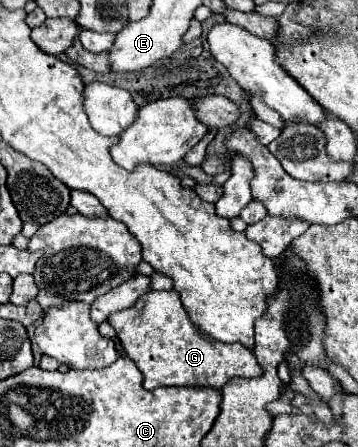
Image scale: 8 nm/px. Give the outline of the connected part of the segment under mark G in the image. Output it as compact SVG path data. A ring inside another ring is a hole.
M150 290L134 306L114 312L108 322L132 362L144 376L144 388L158 386L214 386L222 388L230 378L254 378L262 374L252 350L241 343L208 340L192 322L176 290Z

